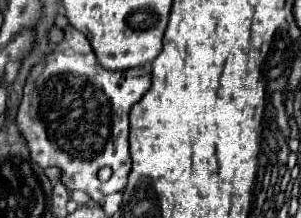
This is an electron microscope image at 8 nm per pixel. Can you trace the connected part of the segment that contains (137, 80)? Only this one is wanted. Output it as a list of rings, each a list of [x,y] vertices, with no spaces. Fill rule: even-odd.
[[[68,25],[64,27],[64,39],[50,55],[46,55],[44,69],[36,77],[32,77],[32,89],[26,93],[18,107],[16,127],[30,149],[30,157],[40,167],[58,167],[62,171],[60,181],[68,189],[88,191],[94,201],[102,201],[106,195],[124,191],[128,183],[128,173],[132,166],[128,153],[128,113],[148,89],[150,75],[142,67],[134,67],[128,71],[108,71],[100,67],[100,63],[96,63],[96,55],[92,55],[92,47],[86,35],[80,35],[80,31]],[[104,165],[112,167],[114,173],[108,181],[101,182],[96,173]]]

